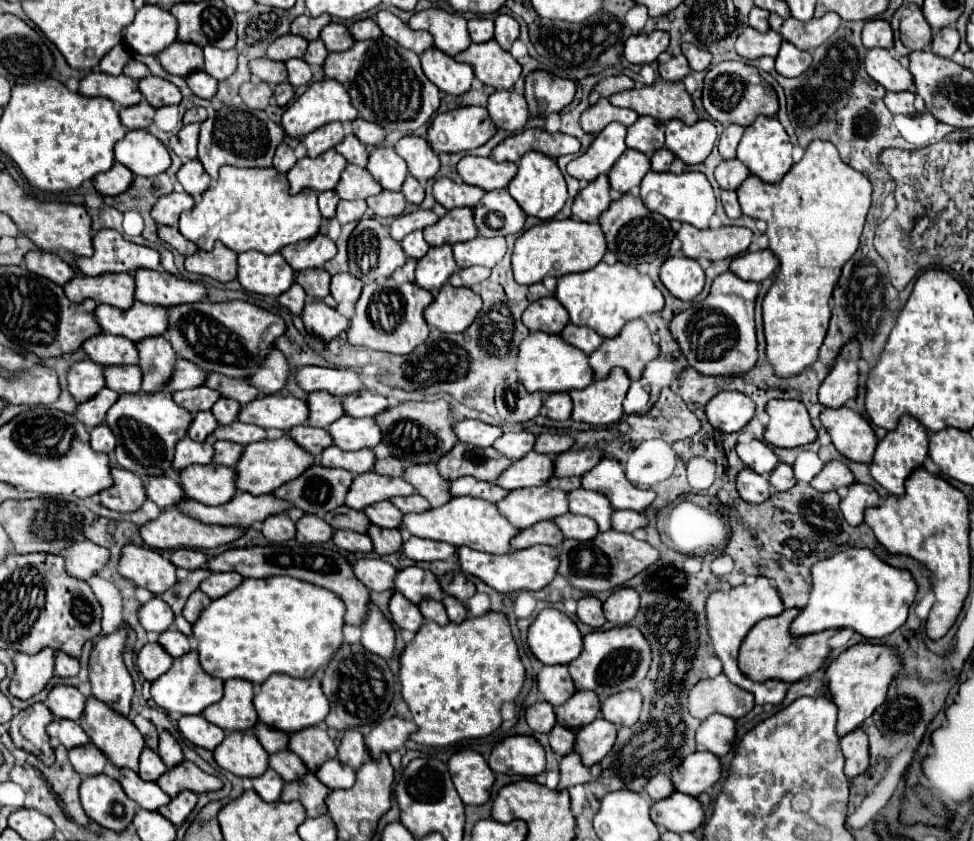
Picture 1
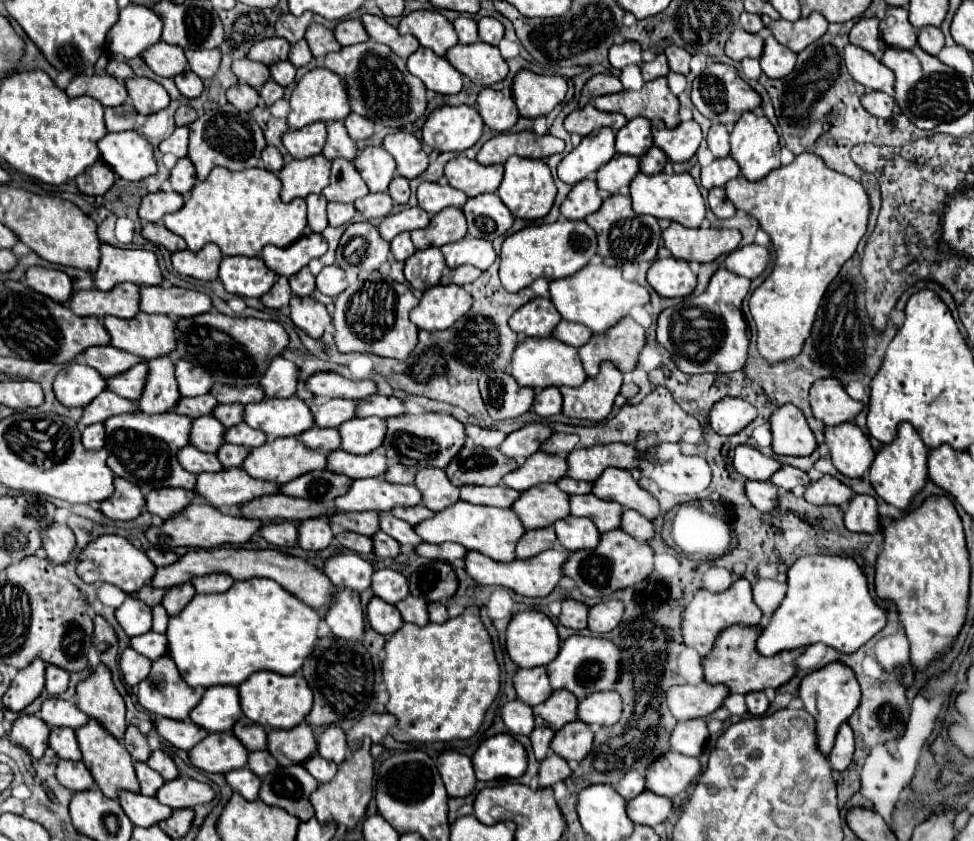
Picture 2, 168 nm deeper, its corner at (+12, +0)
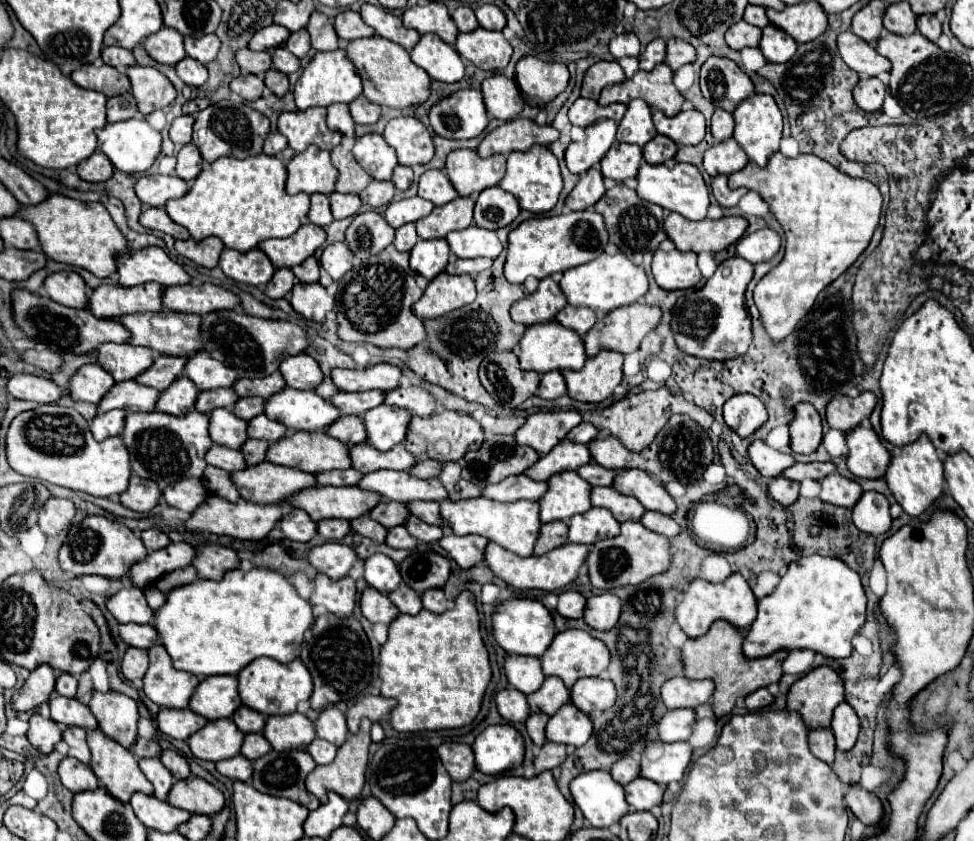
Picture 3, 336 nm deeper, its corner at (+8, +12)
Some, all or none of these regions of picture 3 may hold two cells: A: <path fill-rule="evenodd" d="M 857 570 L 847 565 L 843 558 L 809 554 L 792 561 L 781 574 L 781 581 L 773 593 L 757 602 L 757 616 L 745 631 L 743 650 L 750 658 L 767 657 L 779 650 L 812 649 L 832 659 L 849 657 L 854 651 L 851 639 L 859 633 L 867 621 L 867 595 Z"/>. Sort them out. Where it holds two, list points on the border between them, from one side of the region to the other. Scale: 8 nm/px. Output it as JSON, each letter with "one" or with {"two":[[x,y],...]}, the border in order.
{"A":"one"}

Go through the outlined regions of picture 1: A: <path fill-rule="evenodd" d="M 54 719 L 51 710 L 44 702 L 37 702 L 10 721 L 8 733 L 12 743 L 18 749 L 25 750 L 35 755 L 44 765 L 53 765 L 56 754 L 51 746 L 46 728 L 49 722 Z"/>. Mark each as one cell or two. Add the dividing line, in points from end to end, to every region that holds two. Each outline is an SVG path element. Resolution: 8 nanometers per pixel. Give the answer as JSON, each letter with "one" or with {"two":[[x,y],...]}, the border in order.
{"A":"one"}

